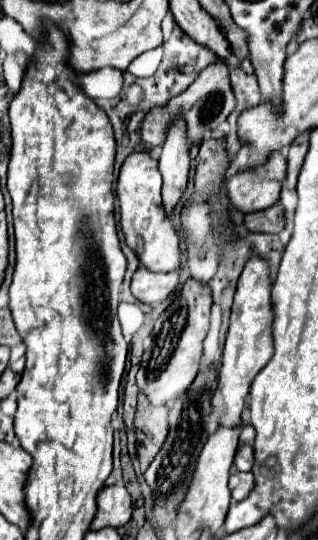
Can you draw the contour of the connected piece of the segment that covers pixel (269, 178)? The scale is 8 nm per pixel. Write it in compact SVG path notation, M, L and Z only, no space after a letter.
M275 151L265 165L255 171L245 171L225 181L229 201L243 213L263 211L279 201L279 193L287 175L285 157Z

